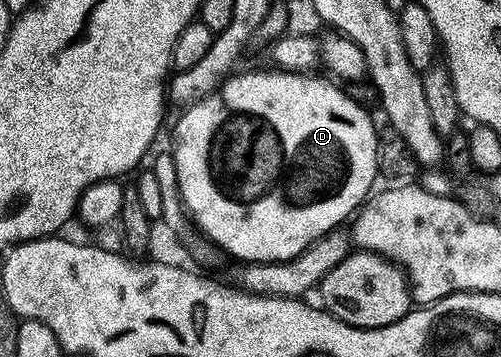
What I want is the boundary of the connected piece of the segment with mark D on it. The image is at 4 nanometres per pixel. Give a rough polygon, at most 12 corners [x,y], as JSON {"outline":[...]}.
{"outline":[[235,72],[174,125],[179,195],[242,263],[371,196],[343,86]]}

